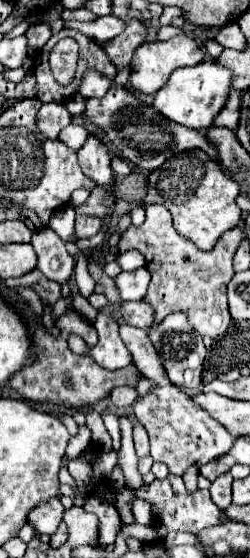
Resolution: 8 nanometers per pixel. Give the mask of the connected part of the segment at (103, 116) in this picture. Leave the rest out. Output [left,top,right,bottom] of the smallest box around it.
[85,82,219,172]

